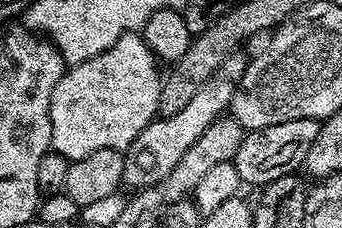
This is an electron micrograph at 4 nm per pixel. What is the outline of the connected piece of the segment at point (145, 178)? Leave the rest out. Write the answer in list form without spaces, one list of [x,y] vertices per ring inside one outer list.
[[[244,50],[232,51],[227,61],[223,61],[223,65],[219,65],[219,69],[215,69],[215,73],[207,77],[207,81],[203,81],[201,88],[195,92],[195,97],[191,97],[184,109],[179,109],[175,117],[154,118],[153,122],[145,126],[143,133],[139,133],[139,137],[135,137],[135,141],[124,148],[123,184],[126,188],[133,187],[132,190],[138,192],[163,181],[163,177],[167,177],[167,173],[175,169],[179,157],[183,157],[183,153],[187,153],[187,149],[195,145],[195,140],[202,135],[203,129],[207,129],[207,125],[222,118],[232,108],[233,98],[249,64],[245,54]]]

